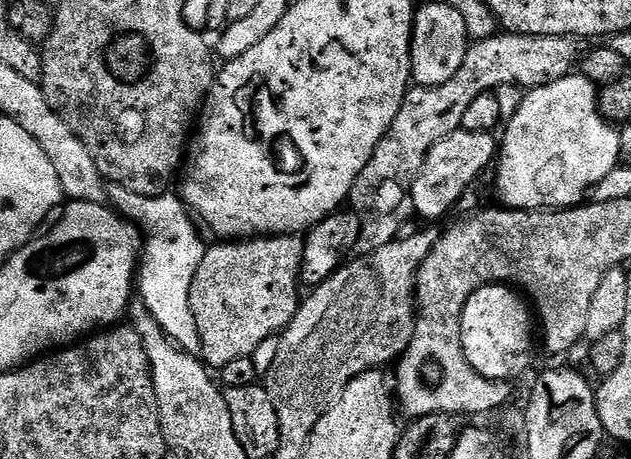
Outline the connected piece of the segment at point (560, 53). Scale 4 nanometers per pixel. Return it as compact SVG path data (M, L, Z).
M505 31L485 40L472 40L466 58L462 58L462 66L458 66L450 82L409 87L398 110L398 118L390 122L390 130L382 142L378 142L370 162L366 162L352 187L350 208L362 217L360 240L355 251L360 254L373 252L405 231L404 223L414 216L412 183L432 147L442 138L461 131L462 117L478 94L496 92L507 84L517 84L520 90L531 90L571 76L580 63L580 44L575 36L518 36L515 32Z

